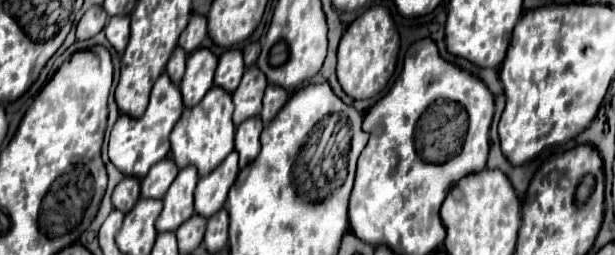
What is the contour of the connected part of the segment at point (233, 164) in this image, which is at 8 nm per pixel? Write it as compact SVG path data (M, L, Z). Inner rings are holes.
M233 150L211 174L199 178L195 188L195 212L199 216L209 218L223 208L237 172L237 152Z

